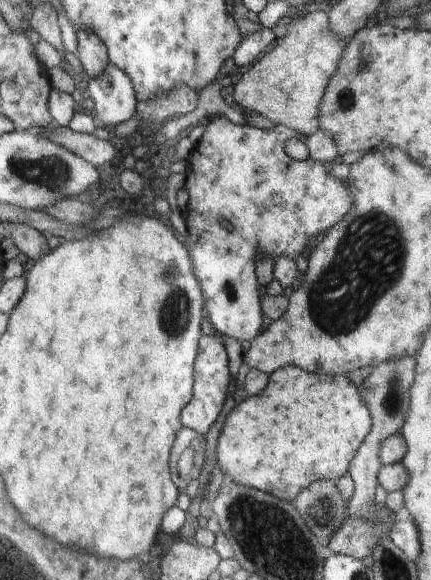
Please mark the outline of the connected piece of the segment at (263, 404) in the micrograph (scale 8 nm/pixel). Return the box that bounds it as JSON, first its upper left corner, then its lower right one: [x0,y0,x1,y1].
[217,366,372,501]

